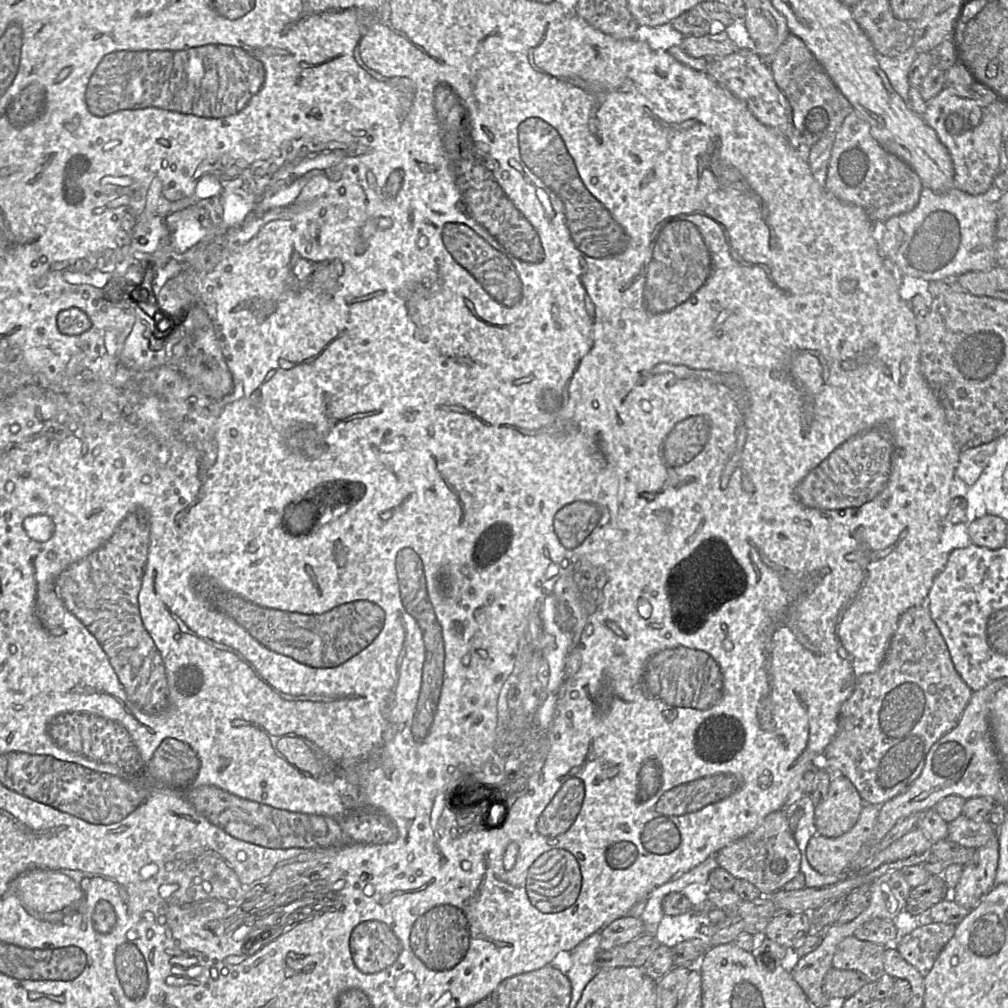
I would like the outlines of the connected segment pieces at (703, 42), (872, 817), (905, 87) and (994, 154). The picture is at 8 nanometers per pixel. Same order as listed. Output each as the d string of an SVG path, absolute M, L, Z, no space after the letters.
M725 32L705 36L686 36L679 46L689 56L695 58L721 58L739 50Z
M865 804L853 828L839 837L814 835L806 849L812 868L823 875L845 875L851 861L868 842L879 815L879 808Z
M912 46L894 57L882 55L876 51L876 58L881 69L887 75L894 90L905 102L908 101L908 93L911 87L908 79L909 69L918 55L919 52Z
M943 88L927 103L922 116L949 151L954 169L954 187L974 196L988 191L999 168L1002 116L1006 106L994 100L985 102L963 97L950 88Z

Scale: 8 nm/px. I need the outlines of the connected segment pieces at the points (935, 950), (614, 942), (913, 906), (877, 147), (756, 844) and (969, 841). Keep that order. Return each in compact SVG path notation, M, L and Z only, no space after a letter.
M933 922L920 926L902 938L897 951L925 978L955 930L954 924Z
M621 917L610 923L602 931L600 948L609 950L624 945L644 933L644 924L640 917Z
M930 876L925 883L912 888L907 899L906 910L912 915L922 914L949 895L950 889L943 876Z
M853 110L836 131L824 189L843 202L862 207L875 224L911 211L919 201L922 188L917 173L885 150L872 136L869 122Z
M785 809L768 814L755 830L722 848L716 856L720 867L736 879L752 883L764 896L781 890L800 872L801 852L789 828Z
M964 814L948 823L947 838L964 847L977 849L989 842L998 833L998 828L994 827L988 819L974 821Z

